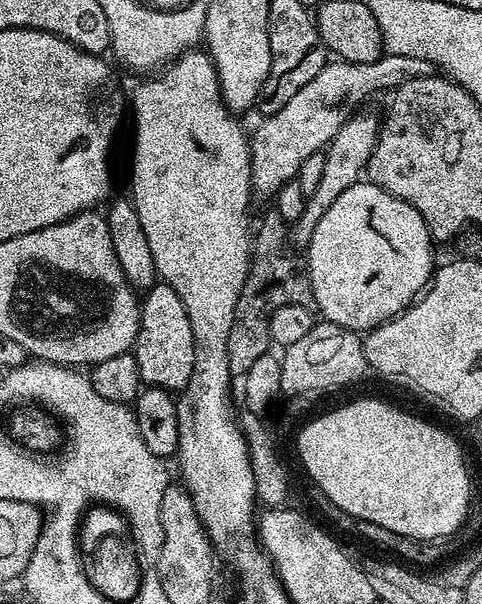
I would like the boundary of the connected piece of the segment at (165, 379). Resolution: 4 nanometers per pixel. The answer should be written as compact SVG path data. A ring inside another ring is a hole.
M164 281L154 282L148 288L149 295L140 300L141 324L135 344L135 354L141 382L145 385L164 387L170 393L177 393L185 386L187 376L191 373L191 336L189 333L189 318L187 309L175 293Z

